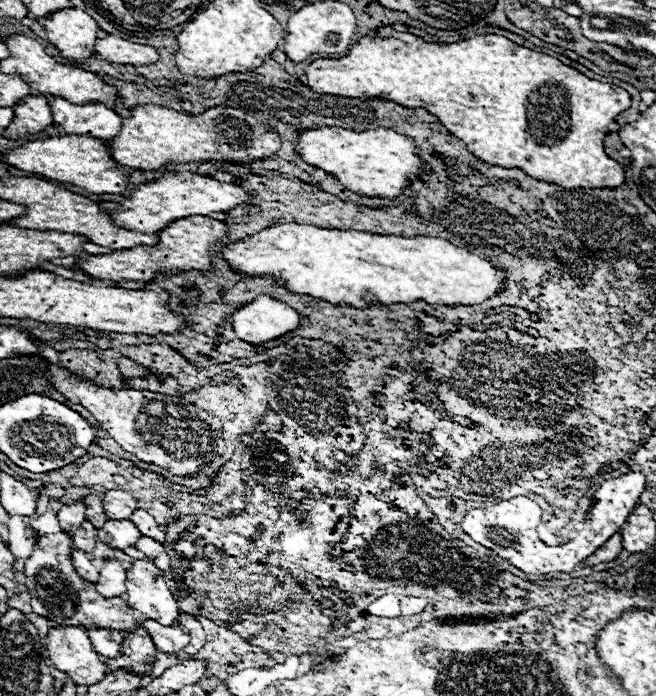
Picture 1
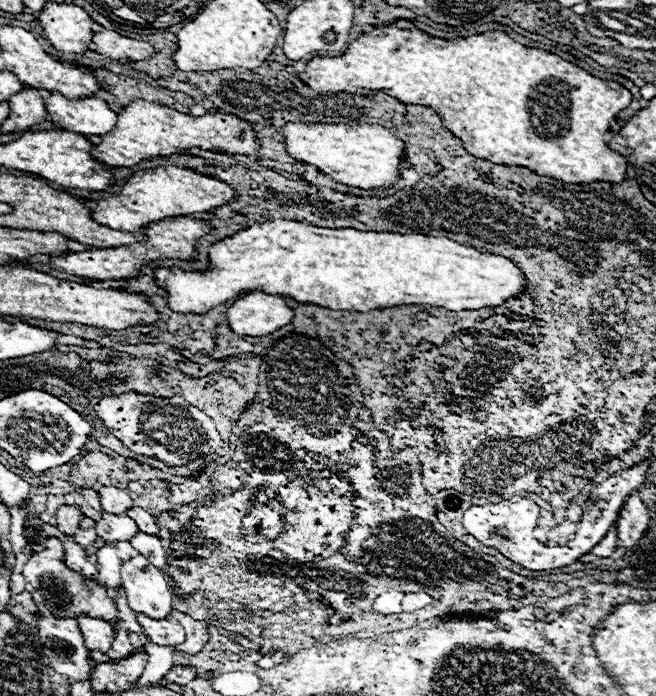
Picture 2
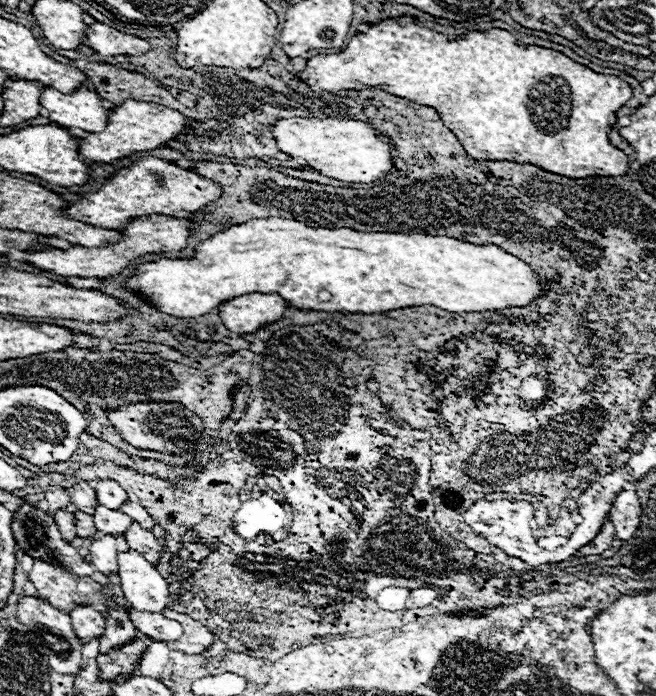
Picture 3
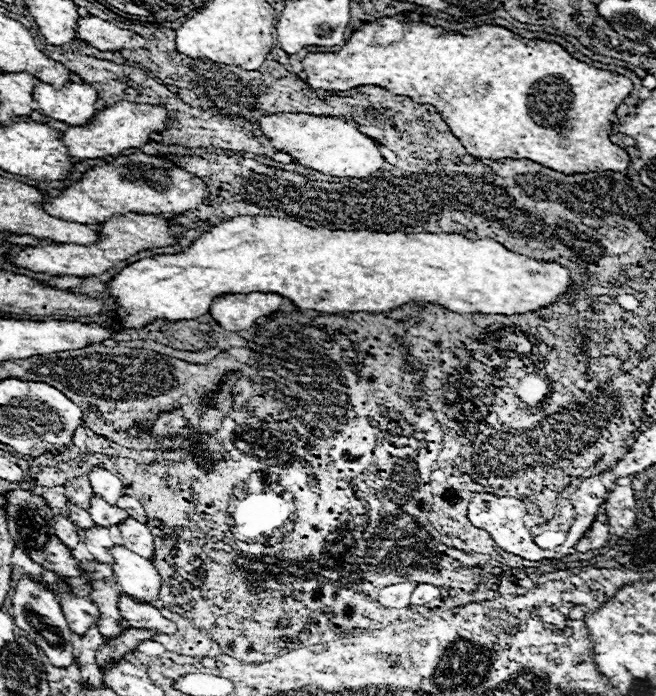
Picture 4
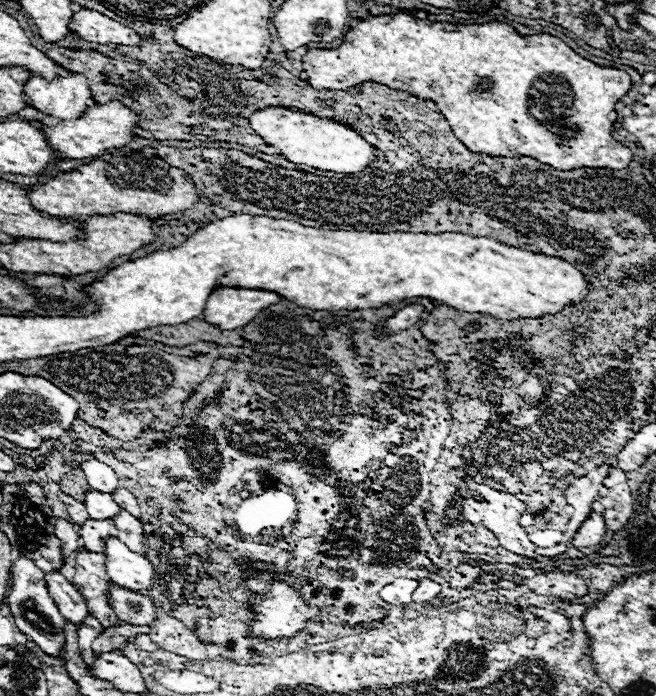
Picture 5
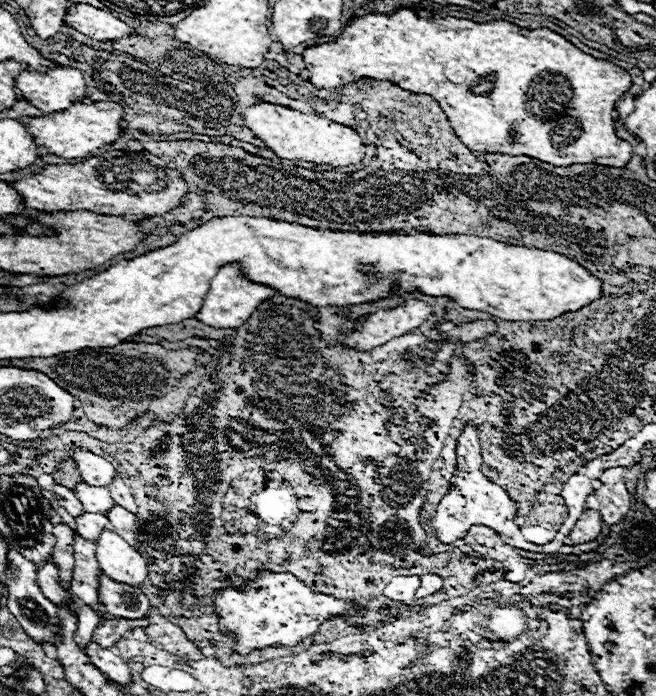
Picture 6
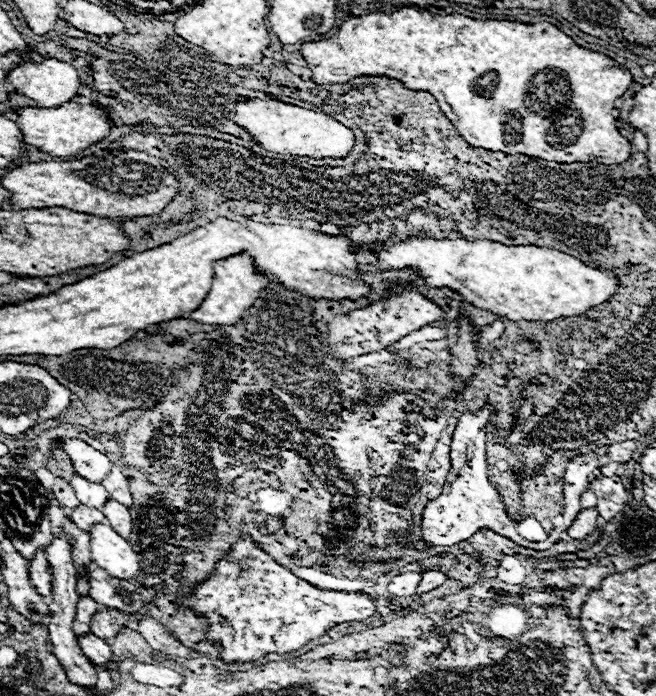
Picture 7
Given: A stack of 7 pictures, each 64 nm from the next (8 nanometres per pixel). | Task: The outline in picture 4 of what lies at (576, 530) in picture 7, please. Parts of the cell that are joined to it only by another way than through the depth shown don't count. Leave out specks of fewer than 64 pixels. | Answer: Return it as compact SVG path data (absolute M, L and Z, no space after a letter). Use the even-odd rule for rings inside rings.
M598 514L596 520L592 522L590 526L590 532L586 532L586 536L574 546L578 552L588 552L588 550L594 550L594 548L600 548L606 544L610 536L610 526L608 526L608 520L606 520L606 514Z

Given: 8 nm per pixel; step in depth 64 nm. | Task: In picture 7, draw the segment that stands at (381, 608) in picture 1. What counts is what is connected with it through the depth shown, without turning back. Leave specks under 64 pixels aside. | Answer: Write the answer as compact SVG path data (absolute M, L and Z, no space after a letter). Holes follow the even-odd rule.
M404 572L404 574L398 574L388 584L388 592L394 594L394 596L412 596L412 594L416 594L418 584L420 584L418 572Z

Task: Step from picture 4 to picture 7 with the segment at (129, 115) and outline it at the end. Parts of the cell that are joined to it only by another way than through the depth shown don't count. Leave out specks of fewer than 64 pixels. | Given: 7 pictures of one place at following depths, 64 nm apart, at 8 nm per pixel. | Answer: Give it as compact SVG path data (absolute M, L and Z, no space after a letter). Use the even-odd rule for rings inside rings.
M76 102L62 104L60 108L40 108L40 106L12 108L12 112L14 112L14 122L18 124L26 144L60 158L74 156L86 146L96 144L98 140L108 136L112 126L112 122L100 118L100 114L106 114L106 108L96 108L90 104L76 104Z

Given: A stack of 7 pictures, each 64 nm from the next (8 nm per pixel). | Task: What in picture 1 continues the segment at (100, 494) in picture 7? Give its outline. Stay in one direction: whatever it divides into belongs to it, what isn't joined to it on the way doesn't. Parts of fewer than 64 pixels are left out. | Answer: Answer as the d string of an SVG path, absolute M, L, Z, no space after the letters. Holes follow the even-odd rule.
M108 518L102 528L98 528L98 538L110 548L126 548L134 546L140 538L140 532L130 520L112 520Z

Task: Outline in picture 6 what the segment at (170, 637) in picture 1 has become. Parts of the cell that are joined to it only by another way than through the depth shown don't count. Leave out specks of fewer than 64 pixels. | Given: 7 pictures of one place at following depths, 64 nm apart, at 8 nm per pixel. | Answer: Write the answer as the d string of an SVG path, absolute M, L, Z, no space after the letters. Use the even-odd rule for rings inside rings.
M100 574L98 598L112 616L146 618L150 612L150 602L138 586L118 584L104 574Z

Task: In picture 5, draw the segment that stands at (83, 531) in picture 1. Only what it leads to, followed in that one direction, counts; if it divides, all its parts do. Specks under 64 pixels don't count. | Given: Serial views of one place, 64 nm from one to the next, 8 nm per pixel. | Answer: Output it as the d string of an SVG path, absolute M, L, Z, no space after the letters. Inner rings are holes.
M58 492L58 498L62 500L62 504L66 506L66 510L68 510L68 514L70 514L70 518L72 518L72 522L76 522L76 524L82 524L86 518L88 518L88 512L86 512L86 506L82 504L82 502L78 502L78 500L74 500L72 496L68 496L66 492Z

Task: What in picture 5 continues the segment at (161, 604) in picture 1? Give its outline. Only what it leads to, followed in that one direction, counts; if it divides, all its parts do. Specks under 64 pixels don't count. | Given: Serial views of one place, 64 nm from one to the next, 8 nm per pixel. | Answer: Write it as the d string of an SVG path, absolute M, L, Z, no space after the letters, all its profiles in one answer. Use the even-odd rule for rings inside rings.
M110 536L104 544L104 558L106 558L106 572L114 584L122 588L132 588L134 592L144 592L152 588L154 568L142 556L132 552L124 542Z

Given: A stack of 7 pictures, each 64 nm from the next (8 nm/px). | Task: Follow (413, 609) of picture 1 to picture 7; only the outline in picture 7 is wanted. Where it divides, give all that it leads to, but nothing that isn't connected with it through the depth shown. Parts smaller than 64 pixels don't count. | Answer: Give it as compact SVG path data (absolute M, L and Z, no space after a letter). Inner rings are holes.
M426 570L426 572L422 572L422 580L420 580L418 588L416 588L416 594L430 592L430 590L438 588L444 580L446 580L444 572L440 572L440 570Z

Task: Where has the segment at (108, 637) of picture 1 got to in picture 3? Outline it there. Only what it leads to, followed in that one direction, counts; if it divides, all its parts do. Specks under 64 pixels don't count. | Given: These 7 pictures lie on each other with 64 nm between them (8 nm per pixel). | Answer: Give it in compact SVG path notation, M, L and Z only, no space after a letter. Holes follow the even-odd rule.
M76 606L70 612L72 618L72 628L76 632L76 636L84 642L84 640L92 640L94 636L100 638L104 632L104 616L100 612L96 612L92 606Z

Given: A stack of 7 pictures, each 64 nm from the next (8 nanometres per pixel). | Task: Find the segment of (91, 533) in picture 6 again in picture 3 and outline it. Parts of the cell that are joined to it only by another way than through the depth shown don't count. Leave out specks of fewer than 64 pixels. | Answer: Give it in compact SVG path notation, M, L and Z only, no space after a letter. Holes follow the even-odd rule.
M94 536L90 540L90 556L92 556L92 564L102 572L102 574L110 574L118 570L118 562L116 562L116 544L112 536Z

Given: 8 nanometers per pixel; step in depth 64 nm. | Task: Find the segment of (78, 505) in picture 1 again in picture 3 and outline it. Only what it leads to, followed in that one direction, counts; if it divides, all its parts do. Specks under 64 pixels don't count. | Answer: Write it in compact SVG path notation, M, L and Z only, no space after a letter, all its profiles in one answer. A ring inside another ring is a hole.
M58 510L56 514L54 514L54 520L56 520L56 524L58 524L58 530L60 530L60 534L62 534L62 538L64 540L68 540L68 542L72 542L74 538L76 538L76 522L74 522L74 516L72 516L72 512L68 512L68 510Z

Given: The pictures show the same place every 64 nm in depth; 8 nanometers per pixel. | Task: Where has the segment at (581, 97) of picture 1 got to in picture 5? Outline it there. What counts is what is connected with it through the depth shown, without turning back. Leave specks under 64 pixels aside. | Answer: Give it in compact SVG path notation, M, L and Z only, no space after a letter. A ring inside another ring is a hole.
M398 12L398 14L384 14L384 16L368 16L364 20L358 20L358 24L354 28L350 28L340 46L338 48L312 48L302 56L304 62L304 70L308 74L308 84L314 86L316 90L348 90L350 86L362 84L362 82L378 82L378 84L386 84L390 88L408 92L412 96L420 96L420 98L430 98L432 102L436 102L436 106L440 108L440 112L444 114L444 118L448 120L452 132L456 134L456 138L460 138L460 142L470 150L470 152L478 152L478 154L488 154L488 156L528 156L534 160L540 160L542 164L548 164L552 168L560 168L560 170L572 170L572 168L626 168L632 160L632 150L628 146L624 146L622 142L614 140L612 136L612 120L610 114L614 112L616 102L632 88L632 80L624 70L618 68L610 68L610 66L600 66L594 64L592 60L586 60L582 56L578 56L568 44L564 44L560 38L552 36L552 34L532 34L532 36L522 36L518 34L512 26L502 24L502 22L488 22L488 24L456 24L456 22L430 22L430 20L420 20L414 18L408 12Z

